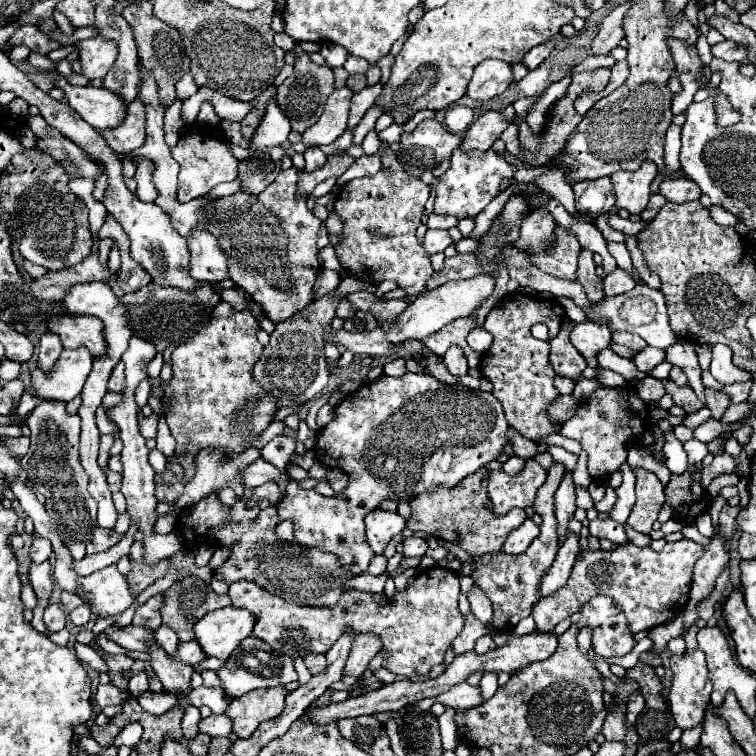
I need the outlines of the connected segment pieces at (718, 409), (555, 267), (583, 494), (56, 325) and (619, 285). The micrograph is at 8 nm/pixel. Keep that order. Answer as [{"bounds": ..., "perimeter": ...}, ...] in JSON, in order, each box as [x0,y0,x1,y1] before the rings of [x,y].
[{"bounds":[706,388,730,420],"perimeter":[[[706,388],[706,406],[712,412],[712,418],[720,420],[724,416],[726,408],[730,406],[730,396],[726,392],[722,392],[722,390]]]},{"bounds":[530,226,580,280],"perimeter":[[[558,226],[556,230],[556,248],[550,256],[530,256],[532,262],[546,274],[556,276],[556,278],[568,278],[574,280],[576,278],[576,260],[580,254],[580,244],[578,240],[566,232],[564,228]]]},{"bounds":[576,486,594,511],"perimeter":[[[576,486],[576,506],[585,511],[594,507],[594,501],[590,497],[588,490],[580,486]]]},{"bounds":[44,314,106,356],"perimeter":[[[54,314],[46,316],[44,326],[48,332],[58,332],[64,348],[86,346],[92,356],[102,356],[106,350],[106,342],[102,338],[104,324],[94,316]]]},{"bounds":[604,270,634,296],"perimeter":[[[614,270],[612,274],[608,274],[604,280],[604,294],[606,296],[618,296],[618,294],[624,294],[628,292],[632,286],[634,286],[634,280],[628,272],[624,270]]]}]

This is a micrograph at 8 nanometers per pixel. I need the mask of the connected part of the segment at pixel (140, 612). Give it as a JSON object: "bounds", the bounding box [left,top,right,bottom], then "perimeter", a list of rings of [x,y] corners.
{"bounds":[132,594,163,630],"perimeter":[[[163,594],[152,596],[142,606],[135,611],[132,624],[156,630],[162,624],[160,607],[162,605]]]}

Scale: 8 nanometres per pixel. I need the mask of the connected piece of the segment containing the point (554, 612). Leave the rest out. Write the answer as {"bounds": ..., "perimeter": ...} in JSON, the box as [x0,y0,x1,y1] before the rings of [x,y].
{"bounds":[532,538,704,634],"perimeter":[[[684,538],[680,542],[668,542],[664,546],[662,552],[654,552],[652,548],[638,548],[634,544],[624,544],[618,546],[614,550],[584,550],[582,556],[576,560],[574,568],[572,568],[572,576],[568,578],[568,584],[564,584],[564,588],[556,590],[552,596],[544,596],[540,598],[534,606],[532,606],[532,618],[536,620],[536,628],[540,632],[548,632],[552,630],[560,620],[572,616],[576,610],[580,610],[592,596],[610,596],[612,600],[616,600],[616,606],[624,612],[632,634],[638,634],[642,630],[650,630],[658,624],[666,624],[668,620],[676,618],[682,610],[684,604],[688,602],[688,592],[690,592],[690,582],[692,582],[692,572],[694,572],[694,564],[696,560],[702,556],[704,546]]]}

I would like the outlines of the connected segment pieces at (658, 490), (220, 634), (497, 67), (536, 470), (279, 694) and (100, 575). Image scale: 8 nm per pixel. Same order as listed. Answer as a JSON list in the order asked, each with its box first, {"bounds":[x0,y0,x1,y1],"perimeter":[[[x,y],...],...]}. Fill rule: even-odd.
[{"bounds":[626,468,664,534],"perimeter":[[[635,468],[636,476],[636,502],[632,508],[630,518],[626,521],[636,532],[648,534],[652,530],[652,524],[658,518],[658,512],[664,506],[664,486],[656,478],[656,474],[643,468]]]},{"bounds":[194,606,256,660],"perimeter":[[[232,606],[208,612],[194,624],[196,642],[206,656],[226,660],[250,636],[254,622],[256,618],[250,612]]]},{"bounds":[468,60,512,100],"perimeter":[[[484,60],[468,84],[468,96],[472,100],[490,100],[502,94],[512,84],[510,64],[502,60]]]},{"bounds":[488,458,546,514],"perimeter":[[[533,458],[527,459],[522,472],[514,476],[506,474],[504,470],[494,470],[488,484],[494,512],[506,514],[512,508],[530,508],[546,478],[546,471]]]},{"bounds":[226,686,286,738],"perimeter":[[[274,686],[266,690],[252,690],[240,698],[232,698],[226,712],[234,722],[234,732],[238,738],[248,738],[266,720],[280,716],[284,710],[286,688]]]},{"bounds":[80,566,136,616],"perimeter":[[[106,566],[80,578],[80,586],[84,592],[90,592],[90,610],[98,616],[122,614],[136,602],[136,594],[116,566]]]}]

